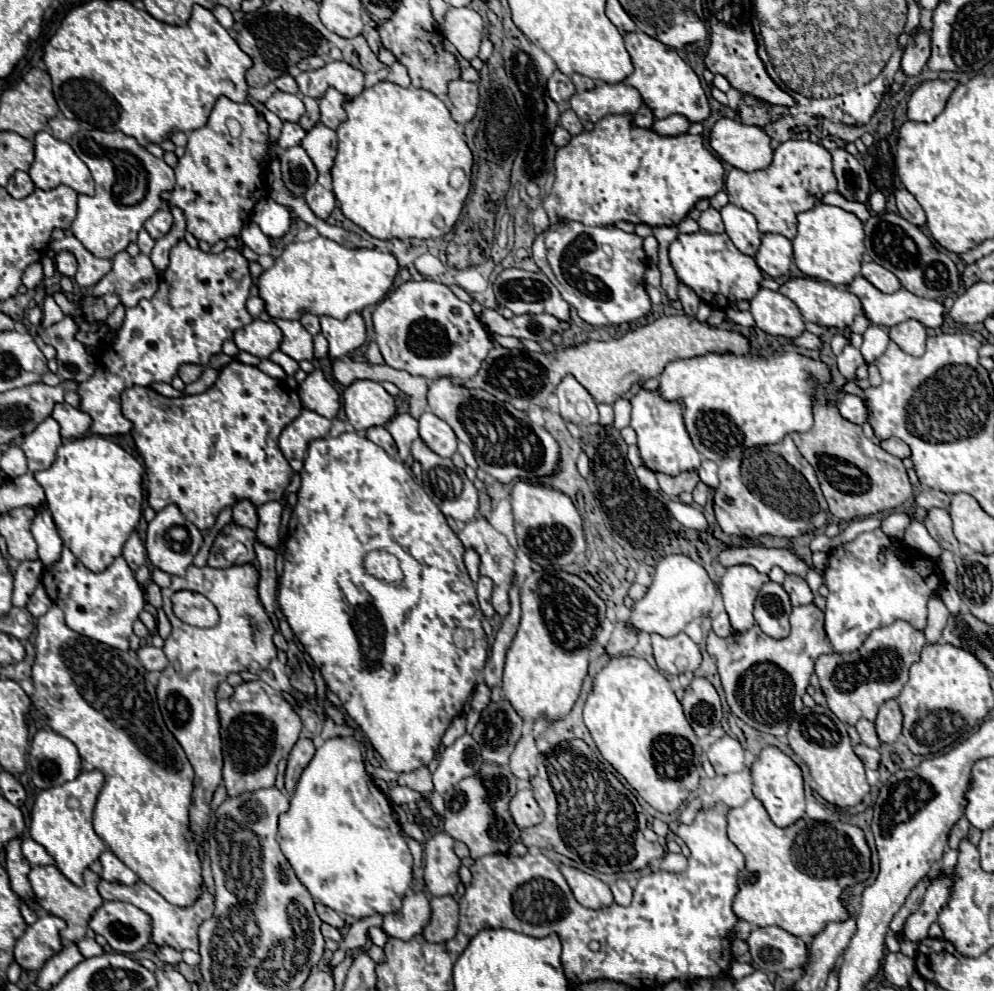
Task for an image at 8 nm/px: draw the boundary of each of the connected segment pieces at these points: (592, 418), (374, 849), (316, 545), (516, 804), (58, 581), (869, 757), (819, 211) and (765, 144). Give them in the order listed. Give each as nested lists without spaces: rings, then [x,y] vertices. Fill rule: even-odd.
[[[568,374],[568,378],[562,378],[562,382],[556,388],[558,400],[560,400],[560,414],[564,420],[574,424],[596,424],[598,422],[598,410],[592,394]]]
[[[354,736],[330,738],[316,750],[296,784],[296,792],[290,798],[290,810],[280,816],[278,844],[298,880],[310,890],[314,900],[354,918],[400,910],[412,882],[412,856],[400,836],[400,824],[392,818],[388,798],[382,792],[380,796],[374,792],[372,778],[364,770],[360,742]]]
[[[344,432],[338,438],[318,438],[310,442],[300,476],[302,476],[302,486],[298,490],[298,504],[292,510],[292,516],[288,522],[284,574],[280,582],[278,604],[286,614],[290,628],[298,636],[300,644],[306,648],[314,664],[320,666],[320,672],[328,688],[334,694],[338,694],[338,698],[342,700],[342,706],[346,708],[346,714],[360,726],[364,738],[382,756],[386,768],[400,774],[400,772],[412,772],[416,768],[428,766],[440,746],[440,740],[446,728],[462,712],[466,700],[470,698],[488,656],[488,642],[486,642],[486,632],[482,628],[482,612],[476,600],[476,588],[464,566],[464,546],[458,540],[458,536],[448,528],[444,514],[438,510],[432,498],[428,498],[424,488],[414,482],[412,474],[404,468],[404,464],[392,460],[380,446],[376,446],[368,438],[360,438],[356,432]],[[376,550],[386,550],[398,558],[400,570],[404,572],[400,586],[388,584],[376,576],[370,576],[364,570],[366,556]]]
[[[528,788],[518,790],[516,796],[510,800],[508,808],[510,808],[510,814],[520,830],[530,828],[542,820],[542,810],[538,808],[538,804]]]
[[[64,546],[60,560],[44,568],[42,584],[50,600],[64,610],[66,624],[72,630],[118,650],[128,650],[128,636],[132,634],[134,620],[144,608],[144,594],[136,582],[134,570],[122,556],[118,556],[104,572],[92,574]]]
[[[856,744],[856,746],[854,746],[854,752],[856,752],[856,756],[864,762],[866,768],[872,768],[872,770],[878,768],[878,762],[880,762],[878,750],[874,750],[874,748],[870,748],[870,746],[864,746],[864,744]]]
[[[820,204],[798,216],[798,234],[792,240],[794,262],[810,278],[832,282],[834,286],[846,286],[860,274],[860,262],[864,252],[862,220],[852,212],[838,206]]]
[[[720,118],[710,132],[712,150],[738,170],[764,170],[772,162],[772,142],[760,126],[746,126],[740,120]]]

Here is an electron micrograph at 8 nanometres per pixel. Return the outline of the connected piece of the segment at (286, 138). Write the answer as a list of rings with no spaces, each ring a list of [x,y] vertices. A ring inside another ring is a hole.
[[[284,122],[282,134],[278,138],[278,146],[280,148],[292,148],[292,146],[300,144],[304,136],[306,136],[306,130],[298,122]]]

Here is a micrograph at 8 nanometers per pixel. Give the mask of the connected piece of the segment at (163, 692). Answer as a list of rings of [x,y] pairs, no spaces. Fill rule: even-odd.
[[[236,564],[230,568],[196,568],[190,566],[186,576],[172,576],[170,588],[162,590],[162,610],[166,612],[172,632],[164,640],[164,654],[168,658],[166,670],[160,674],[156,696],[160,712],[168,730],[182,744],[192,768],[194,768],[194,792],[190,810],[190,830],[196,844],[206,840],[206,828],[210,818],[212,794],[222,782],[222,742],[220,724],[216,712],[216,686],[226,680],[230,672],[264,670],[272,658],[276,658],[276,646],[272,642],[274,624],[266,614],[258,598],[258,568],[254,564]],[[182,588],[204,594],[220,612],[220,624],[214,628],[196,628],[188,624],[178,624],[170,606],[170,596]]]

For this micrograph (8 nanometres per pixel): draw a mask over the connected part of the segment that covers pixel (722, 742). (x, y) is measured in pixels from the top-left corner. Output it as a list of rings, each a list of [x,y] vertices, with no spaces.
[[[724,736],[716,740],[708,748],[708,760],[714,766],[716,774],[730,774],[730,772],[740,772],[744,768],[744,750],[738,744],[738,740]]]

